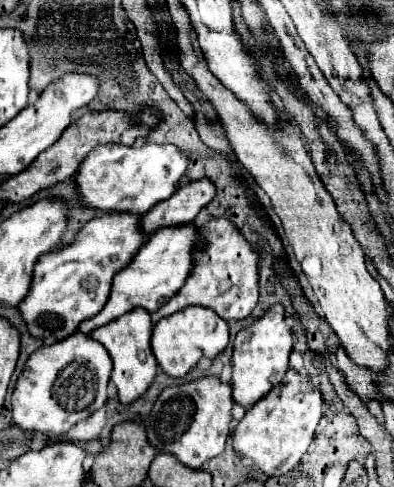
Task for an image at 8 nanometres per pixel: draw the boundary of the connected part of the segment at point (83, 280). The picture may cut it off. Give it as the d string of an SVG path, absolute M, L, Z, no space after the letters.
M99 213L79 231L71 245L43 255L35 267L31 291L19 303L29 333L41 337L47 345L75 333L83 321L95 317L105 307L113 277L131 263L145 241L147 235L139 229L139 215Z

